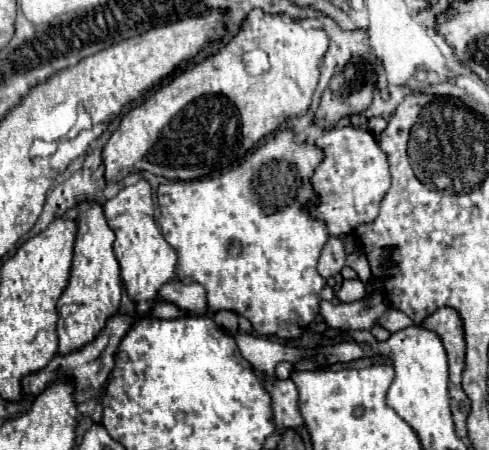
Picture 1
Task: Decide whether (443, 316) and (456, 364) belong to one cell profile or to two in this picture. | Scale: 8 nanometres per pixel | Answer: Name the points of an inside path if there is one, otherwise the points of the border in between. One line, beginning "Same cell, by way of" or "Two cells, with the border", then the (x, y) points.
Same cell, by way of (450, 312)

